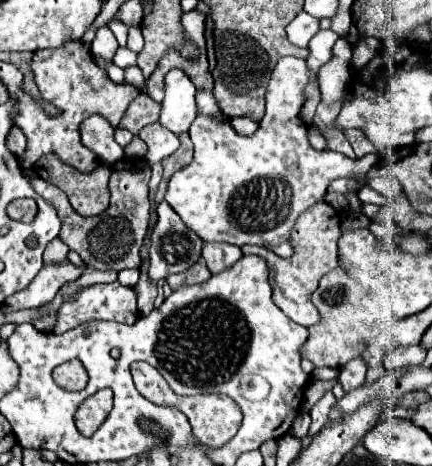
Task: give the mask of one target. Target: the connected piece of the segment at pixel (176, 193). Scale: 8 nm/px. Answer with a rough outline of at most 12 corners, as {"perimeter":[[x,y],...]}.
{"perimeter":[[283,57],[257,133],[197,115],[165,201],[205,243],[291,257],[295,219],[379,155],[315,151]]}

